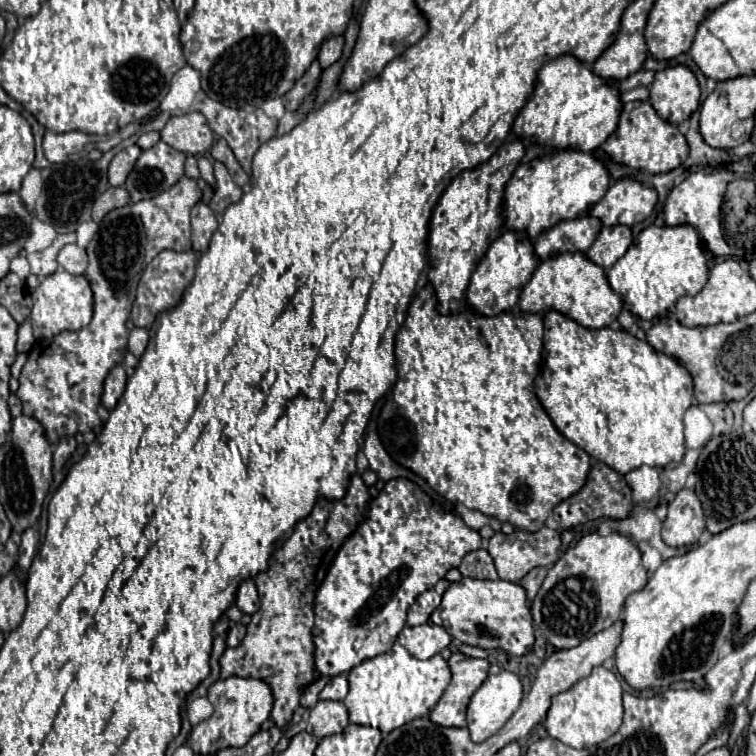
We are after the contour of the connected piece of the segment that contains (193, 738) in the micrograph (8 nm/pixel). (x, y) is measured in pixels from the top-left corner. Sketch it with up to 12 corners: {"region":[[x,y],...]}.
{"region":[[263,679],[209,687],[215,713],[187,745],[199,755],[243,747],[275,701]]}

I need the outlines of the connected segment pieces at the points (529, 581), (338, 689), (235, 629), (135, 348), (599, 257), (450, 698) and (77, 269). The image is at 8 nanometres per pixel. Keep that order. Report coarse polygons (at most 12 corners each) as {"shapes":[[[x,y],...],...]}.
{"shapes":[[[535,567],[519,581],[529,601],[535,599],[547,567]],[[333,677],[319,699],[341,701],[347,695],[347,679]],[[231,623],[227,645],[237,647],[245,637],[243,623]],[[135,327],[129,333],[129,351],[143,355],[149,343],[147,329]],[[603,227],[587,257],[609,269],[633,243],[631,227]],[[459,651],[453,679],[431,711],[443,727],[465,727],[471,695],[487,679],[489,661]],[[65,245],[57,263],[71,275],[83,275],[87,253],[77,245]]]}

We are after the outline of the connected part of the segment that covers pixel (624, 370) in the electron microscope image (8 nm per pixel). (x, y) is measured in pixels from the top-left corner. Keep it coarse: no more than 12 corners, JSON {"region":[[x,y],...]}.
{"region":[[543,323],[535,393],[621,475],[685,453],[689,371],[625,329]]}

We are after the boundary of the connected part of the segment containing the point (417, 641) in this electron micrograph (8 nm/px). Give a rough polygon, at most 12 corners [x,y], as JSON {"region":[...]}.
{"region":[[405,625],[397,641],[417,659],[451,643],[437,625]]}

